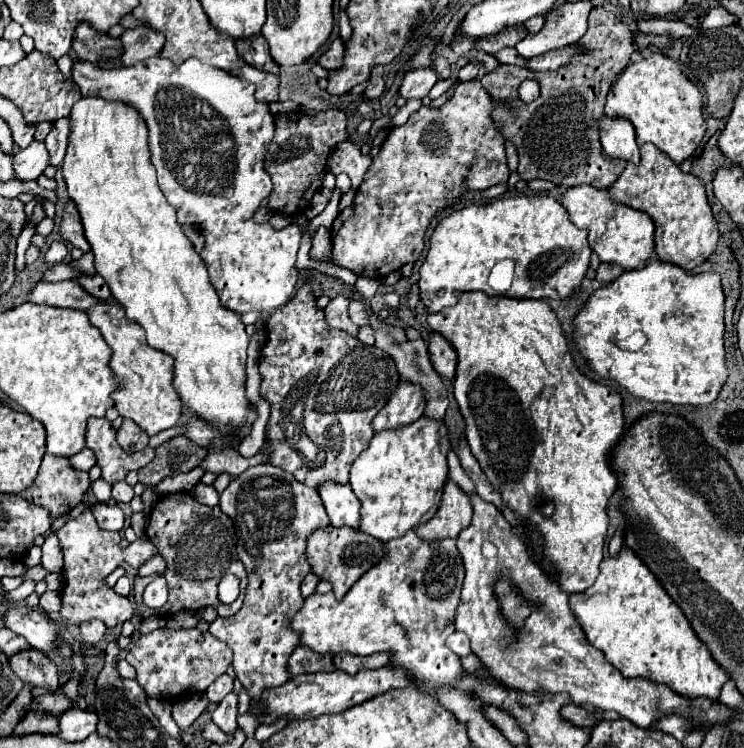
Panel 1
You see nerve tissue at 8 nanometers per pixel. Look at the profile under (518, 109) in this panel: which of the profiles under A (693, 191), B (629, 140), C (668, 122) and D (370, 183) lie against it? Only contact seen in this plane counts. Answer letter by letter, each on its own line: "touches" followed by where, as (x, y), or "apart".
A: touches (619, 176)
B: touches (602, 144)
C: touches (615, 78)
D: touches (493, 108)

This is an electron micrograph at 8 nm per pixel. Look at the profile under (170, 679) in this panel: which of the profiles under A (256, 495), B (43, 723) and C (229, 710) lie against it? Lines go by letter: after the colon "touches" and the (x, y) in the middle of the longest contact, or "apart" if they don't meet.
A: touches (223, 642)
B: apart
C: apart

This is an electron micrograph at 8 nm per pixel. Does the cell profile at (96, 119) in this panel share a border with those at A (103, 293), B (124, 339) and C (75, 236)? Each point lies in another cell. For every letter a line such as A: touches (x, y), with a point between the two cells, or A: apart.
A: touches (106, 284)
B: touches (153, 347)
C: touches (81, 224)

